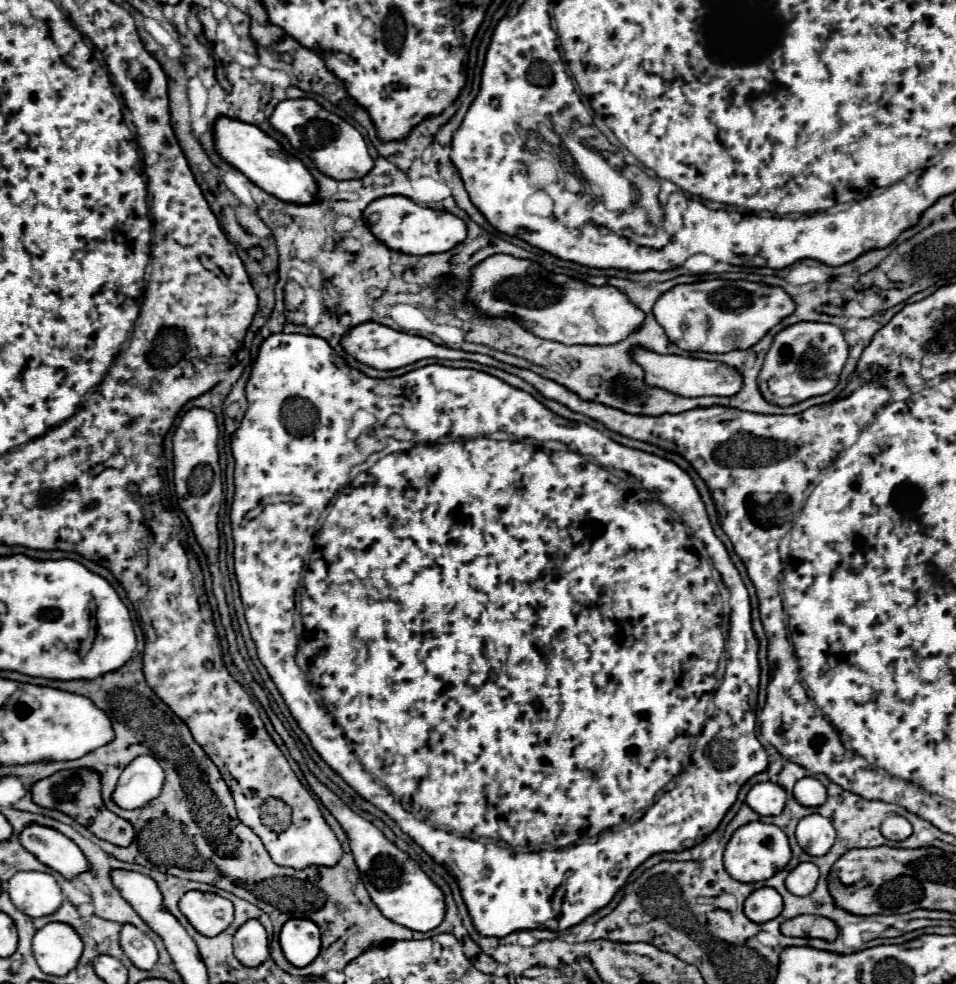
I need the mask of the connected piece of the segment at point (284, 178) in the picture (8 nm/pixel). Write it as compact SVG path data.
M221 117L215 123L215 147L227 163L237 167L249 181L253 181L257 187L261 187L269 195L285 203L295 203L295 205L317 203L319 185L315 183L311 171L297 157L293 155L287 157L283 147L273 137L263 133L259 127Z

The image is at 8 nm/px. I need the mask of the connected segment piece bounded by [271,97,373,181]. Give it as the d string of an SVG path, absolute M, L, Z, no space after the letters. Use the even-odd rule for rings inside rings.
M303 97L279 103L271 115L271 125L281 131L295 149L309 155L321 173L333 179L359 179L373 169L373 159L363 135L343 117L323 109L315 99Z

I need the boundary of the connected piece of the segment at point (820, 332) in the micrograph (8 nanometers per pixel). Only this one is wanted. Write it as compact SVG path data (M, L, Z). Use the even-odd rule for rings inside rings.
M795 323L787 329L783 329L781 333L777 333L777 337L773 339L773 345L765 357L763 369L757 377L759 389L769 403L781 405L781 407L801 403L815 395L825 395L837 385L839 375L845 367L847 355L849 355L849 349L847 349L847 343L845 343L839 327L835 327L831 323ZM805 359L819 361L821 373L809 377L803 371Z

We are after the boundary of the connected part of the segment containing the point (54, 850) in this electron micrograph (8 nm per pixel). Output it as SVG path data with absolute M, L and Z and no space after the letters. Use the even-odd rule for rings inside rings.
M29 825L19 839L27 851L65 879L73 879L91 869L83 851L69 837L51 827Z

